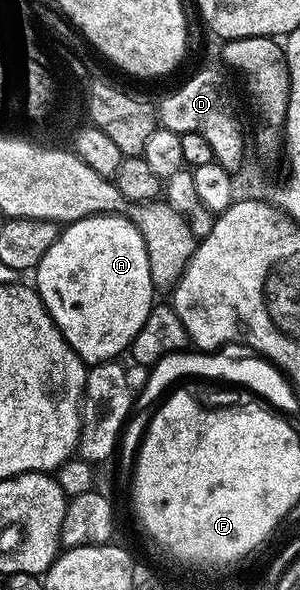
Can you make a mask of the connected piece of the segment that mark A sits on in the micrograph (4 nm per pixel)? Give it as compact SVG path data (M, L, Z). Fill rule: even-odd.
M101 213L94 217L82 217L80 221L70 222L60 232L58 239L53 243L53 247L49 247L49 251L45 251L45 255L33 270L33 276L35 276L33 288L39 294L41 300L43 300L43 305L49 311L51 318L55 320L55 326L59 328L61 335L69 343L69 347L73 347L75 354L82 357L88 366L101 364L103 361L114 361L122 358L130 350L136 335L141 331L141 327L145 327L145 319L149 319L151 310L157 301L157 298L155 298L157 286L153 283L151 272L149 271L149 255L145 247L145 239L141 235L138 227L125 215Z

